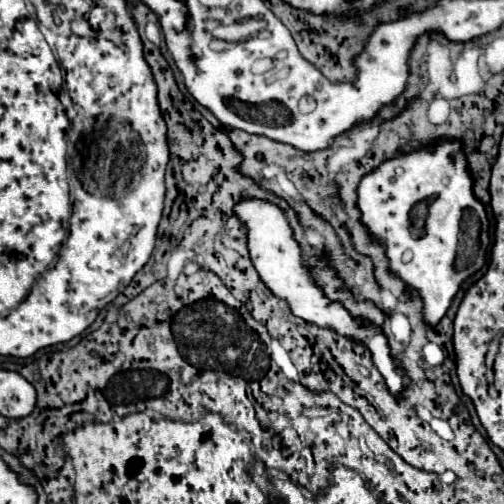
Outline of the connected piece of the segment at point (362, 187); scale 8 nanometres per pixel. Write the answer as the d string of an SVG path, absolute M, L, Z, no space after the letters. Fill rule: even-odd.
M437 140L419 150L389 158L367 172L357 186L361 224L367 228L371 240L379 240L385 246L389 272L417 292L423 304L421 316L429 328L435 328L441 322L461 284L479 270L479 264L487 264L481 256L481 260L475 260L469 270L455 270L459 226L463 210L467 208L475 210L479 220L489 220L483 204L473 194L473 178L469 174L469 162L461 140ZM425 200L429 200L429 208L421 226L423 234L415 236L411 232L413 222L409 212L417 202ZM407 250L413 254L413 260L403 264L401 256Z

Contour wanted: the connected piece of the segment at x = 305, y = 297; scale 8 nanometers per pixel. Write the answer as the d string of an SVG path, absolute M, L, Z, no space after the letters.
M241 200L235 206L235 212L239 214L239 218L245 222L247 230L249 230L249 252L251 252L251 260L259 272L259 278L271 288L271 292L283 300L289 302L291 312L299 318L303 318L305 322L317 324L317 326L325 326L325 328L333 328L343 336L349 336L361 344L365 344L371 354L373 354L373 362L377 366L377 370L383 374L387 388L393 394L399 394L405 388L405 372L397 368L395 358L389 352L389 344L387 344L387 336L375 328L375 326L367 326L363 328L359 320L353 320L349 316L347 310L343 310L339 304L333 304L325 298L323 290L315 286L313 278L309 276L309 272L303 268L301 264L301 252L299 252L299 244L293 240L293 232L283 216L283 212L269 204L269 202L261 202L261 200Z

